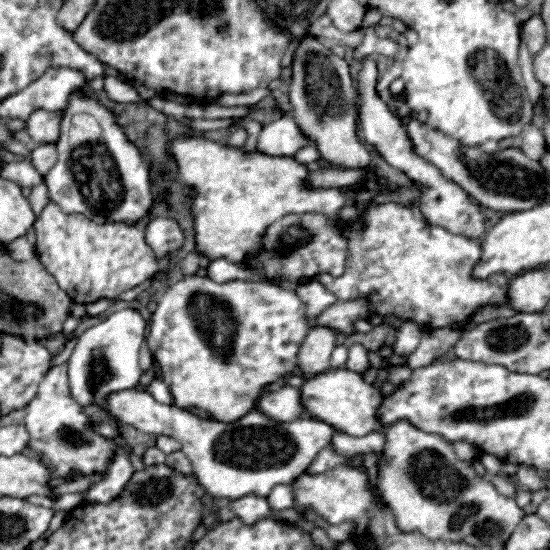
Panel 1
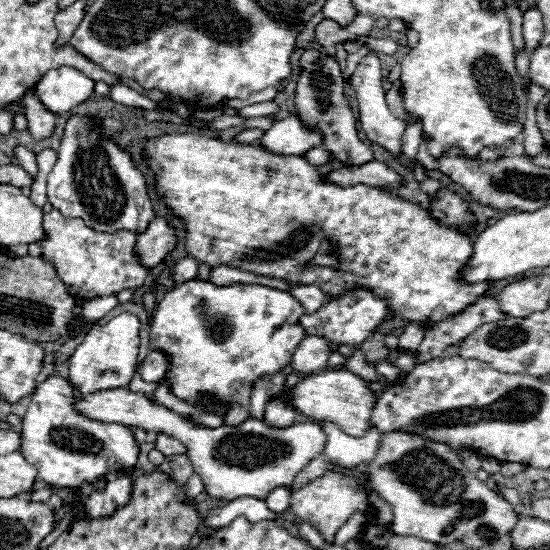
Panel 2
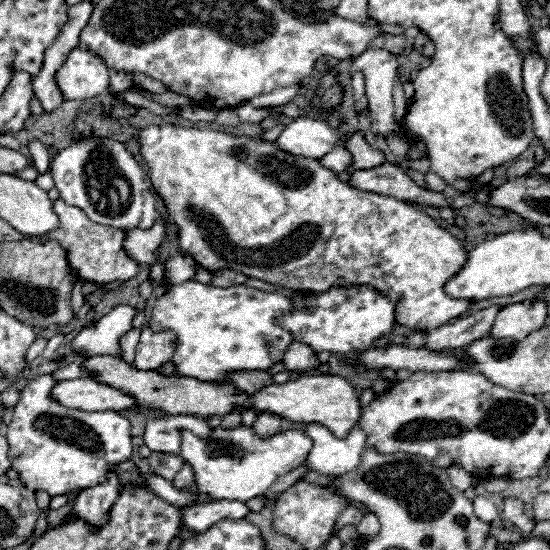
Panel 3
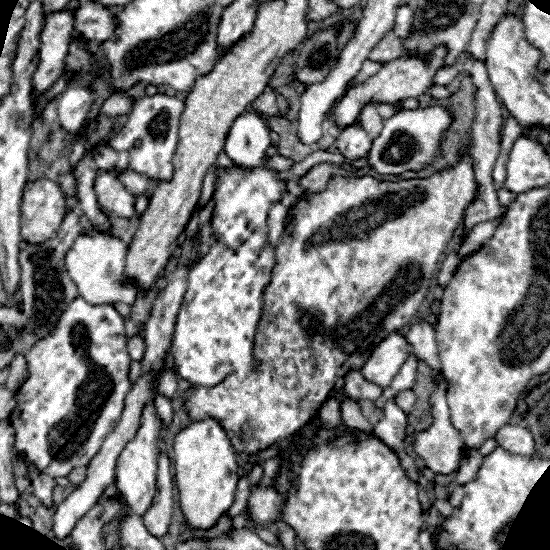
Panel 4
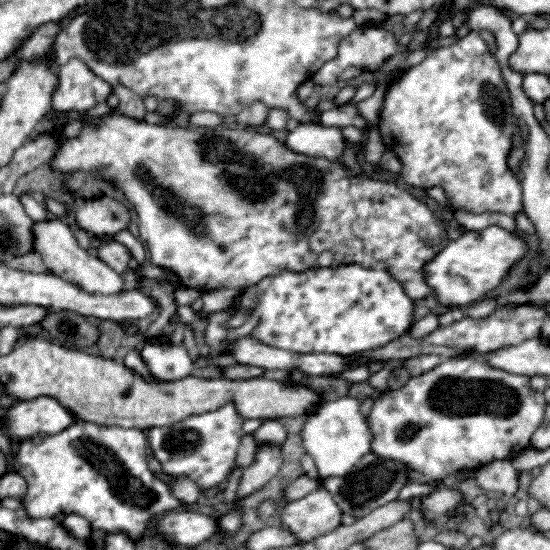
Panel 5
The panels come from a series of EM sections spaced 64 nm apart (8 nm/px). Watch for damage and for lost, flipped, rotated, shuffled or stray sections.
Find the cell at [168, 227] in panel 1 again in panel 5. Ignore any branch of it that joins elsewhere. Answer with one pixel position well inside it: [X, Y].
[118, 257]

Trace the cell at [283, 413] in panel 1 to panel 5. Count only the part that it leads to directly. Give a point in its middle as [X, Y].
[268, 463]

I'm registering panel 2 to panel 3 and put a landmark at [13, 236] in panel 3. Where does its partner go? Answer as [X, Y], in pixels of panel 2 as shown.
[11, 253]

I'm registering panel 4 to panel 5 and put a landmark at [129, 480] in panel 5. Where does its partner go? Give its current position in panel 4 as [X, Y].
[145, 59]

